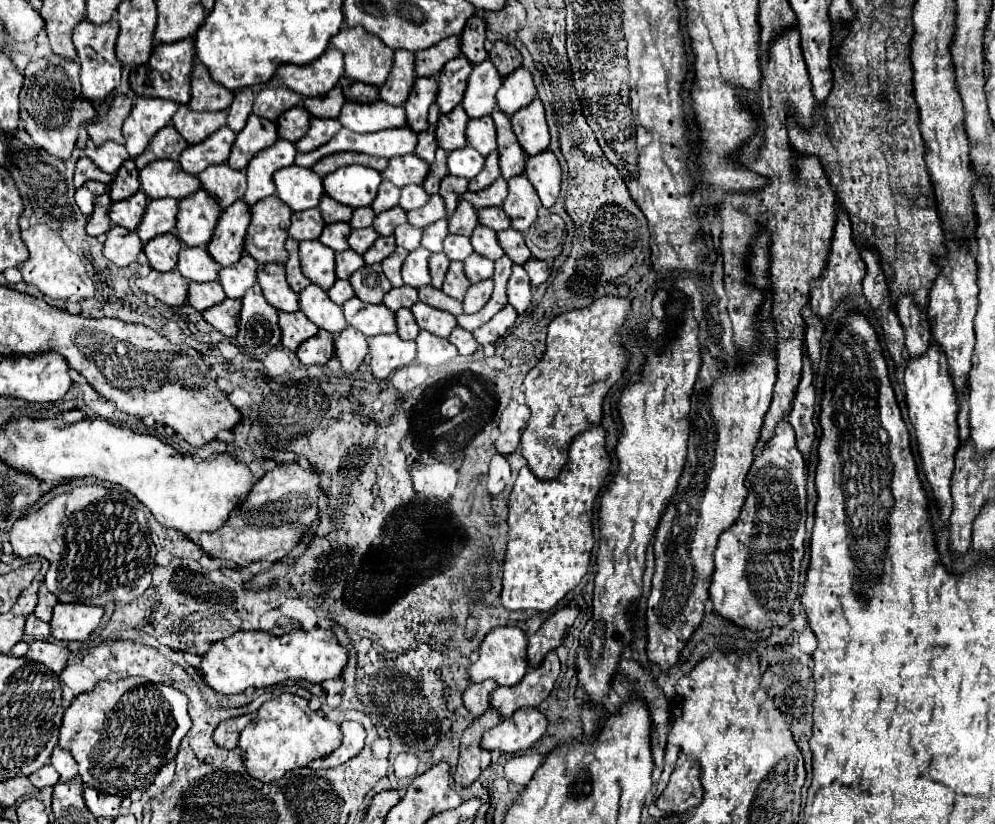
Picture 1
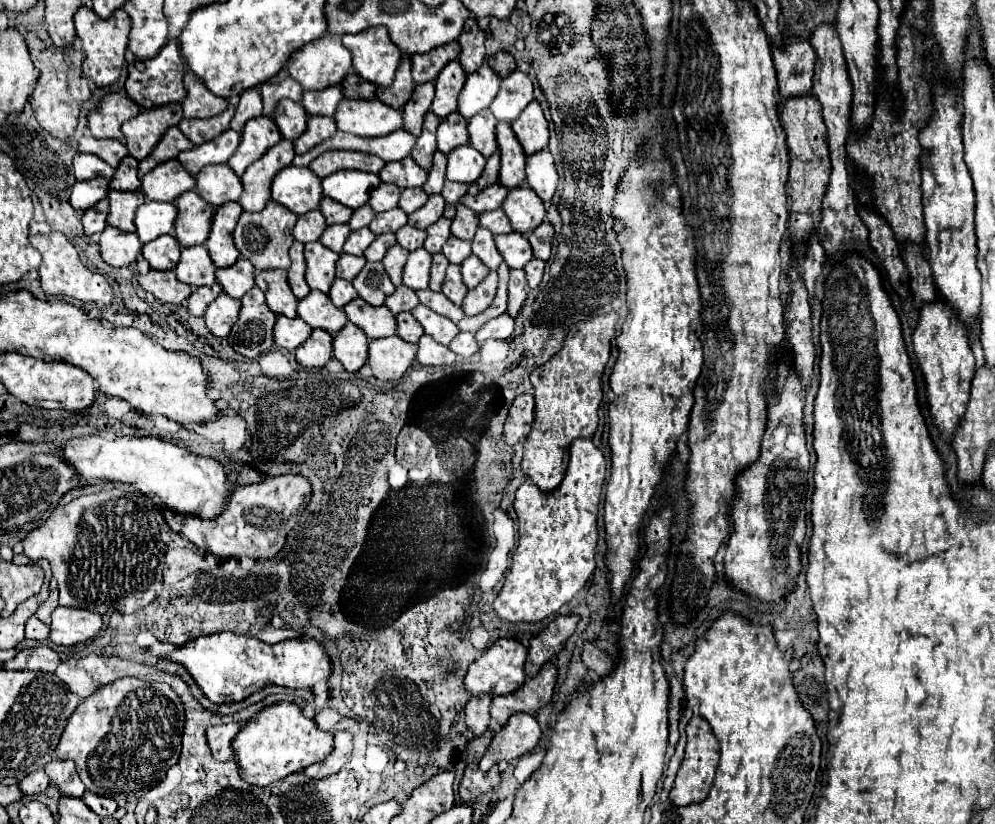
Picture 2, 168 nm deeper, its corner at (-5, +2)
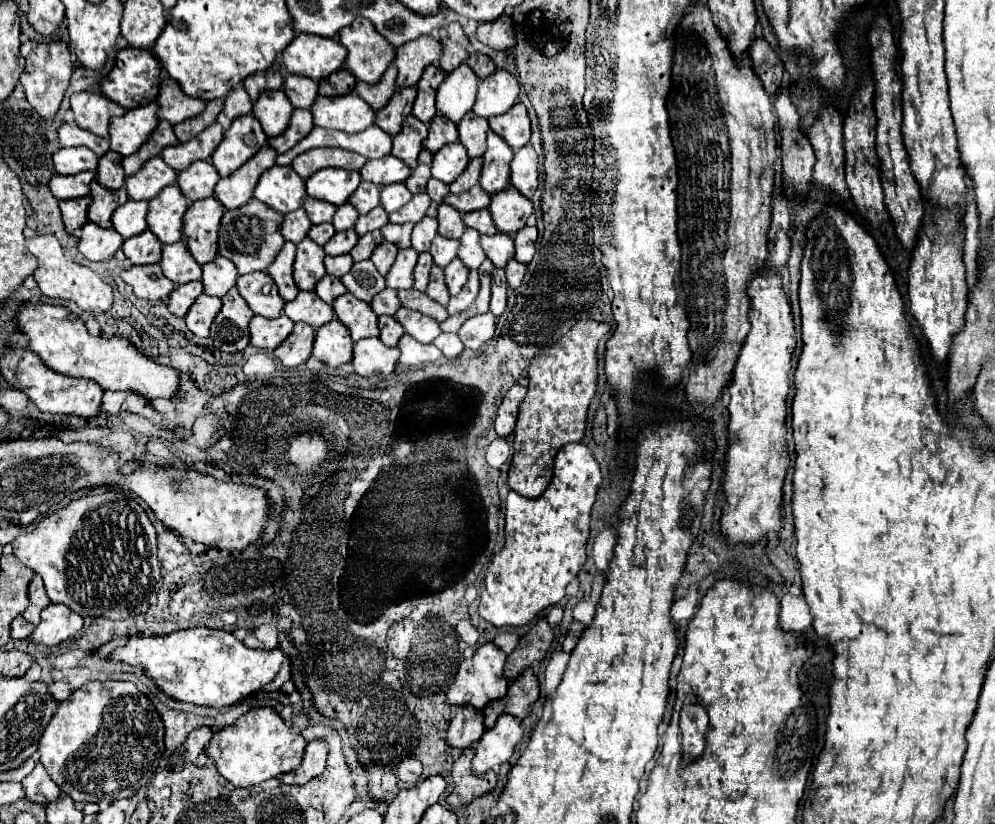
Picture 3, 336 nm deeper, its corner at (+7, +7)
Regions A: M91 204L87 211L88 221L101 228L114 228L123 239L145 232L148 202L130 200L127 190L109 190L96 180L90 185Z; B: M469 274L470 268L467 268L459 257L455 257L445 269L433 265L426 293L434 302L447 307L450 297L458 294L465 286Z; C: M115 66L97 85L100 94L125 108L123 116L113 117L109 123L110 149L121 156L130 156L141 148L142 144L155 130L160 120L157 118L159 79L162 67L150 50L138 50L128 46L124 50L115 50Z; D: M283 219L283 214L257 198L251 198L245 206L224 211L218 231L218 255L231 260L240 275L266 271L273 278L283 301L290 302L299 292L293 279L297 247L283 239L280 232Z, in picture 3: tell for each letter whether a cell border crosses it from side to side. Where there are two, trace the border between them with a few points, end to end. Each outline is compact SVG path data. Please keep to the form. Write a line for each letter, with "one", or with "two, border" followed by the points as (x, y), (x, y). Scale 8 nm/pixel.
A: two, border (129, 200), (127, 199), (121, 204), (110, 216), (110, 224), (112, 226)
B: two, border (444, 269), (444, 282), (450, 296)
C: two, border (155, 101), (149, 101), (139, 107), (125, 110)
D: two, border (285, 241), (275, 256), (266, 271)

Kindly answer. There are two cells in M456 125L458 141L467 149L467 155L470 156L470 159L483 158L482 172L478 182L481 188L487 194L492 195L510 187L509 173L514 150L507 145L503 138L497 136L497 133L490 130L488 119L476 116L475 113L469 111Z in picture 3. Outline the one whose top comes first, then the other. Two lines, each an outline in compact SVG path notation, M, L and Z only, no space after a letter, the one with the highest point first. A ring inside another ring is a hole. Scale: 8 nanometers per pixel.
M472 111L467 112L458 122L458 141L467 149L470 159L482 157L487 150L486 136L490 130L488 119L476 116Z
M489 130L486 136L487 150L483 158L483 167L479 185L487 194L495 194L510 187L510 165L514 157L512 150L503 138Z

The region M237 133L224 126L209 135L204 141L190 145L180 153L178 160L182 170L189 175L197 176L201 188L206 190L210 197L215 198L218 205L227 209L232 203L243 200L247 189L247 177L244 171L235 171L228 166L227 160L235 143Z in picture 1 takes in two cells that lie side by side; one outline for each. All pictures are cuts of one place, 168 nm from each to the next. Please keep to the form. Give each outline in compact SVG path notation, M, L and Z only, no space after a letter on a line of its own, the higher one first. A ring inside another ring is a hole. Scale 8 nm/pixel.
M228 126L218 129L204 141L184 149L177 159L179 165L189 175L198 176L207 167L227 163L236 135Z
M227 163L207 167L197 178L201 188L215 198L222 210L238 200L243 200L247 189L245 172L231 169Z

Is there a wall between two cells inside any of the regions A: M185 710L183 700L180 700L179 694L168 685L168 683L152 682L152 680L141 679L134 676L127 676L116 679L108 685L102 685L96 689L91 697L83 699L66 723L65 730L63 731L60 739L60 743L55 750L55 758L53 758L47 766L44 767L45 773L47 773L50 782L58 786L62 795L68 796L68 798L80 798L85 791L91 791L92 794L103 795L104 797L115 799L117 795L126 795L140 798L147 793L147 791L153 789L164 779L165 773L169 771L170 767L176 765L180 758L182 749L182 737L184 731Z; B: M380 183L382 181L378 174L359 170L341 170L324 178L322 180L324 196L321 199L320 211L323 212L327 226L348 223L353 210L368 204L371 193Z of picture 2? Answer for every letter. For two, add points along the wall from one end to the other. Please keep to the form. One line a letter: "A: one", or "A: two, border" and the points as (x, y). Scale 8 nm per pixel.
A: two, border (55, 757), (69, 758), (75, 764), (76, 773), (86, 790)
B: two, border (324, 196), (326, 195), (337, 200), (352, 210)

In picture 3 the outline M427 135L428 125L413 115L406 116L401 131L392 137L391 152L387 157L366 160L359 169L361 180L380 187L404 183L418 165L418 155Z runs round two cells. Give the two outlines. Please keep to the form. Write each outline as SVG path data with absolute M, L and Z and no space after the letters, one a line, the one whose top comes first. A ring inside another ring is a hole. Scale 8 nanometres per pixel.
M408 115L403 119L399 134L392 137L390 154L404 162L411 171L418 165L418 155L423 150L423 141L428 135L428 125L415 116Z
M388 154L387 157L366 160L362 169L359 169L362 181L367 181L376 186L404 183L411 174L411 169L404 162Z

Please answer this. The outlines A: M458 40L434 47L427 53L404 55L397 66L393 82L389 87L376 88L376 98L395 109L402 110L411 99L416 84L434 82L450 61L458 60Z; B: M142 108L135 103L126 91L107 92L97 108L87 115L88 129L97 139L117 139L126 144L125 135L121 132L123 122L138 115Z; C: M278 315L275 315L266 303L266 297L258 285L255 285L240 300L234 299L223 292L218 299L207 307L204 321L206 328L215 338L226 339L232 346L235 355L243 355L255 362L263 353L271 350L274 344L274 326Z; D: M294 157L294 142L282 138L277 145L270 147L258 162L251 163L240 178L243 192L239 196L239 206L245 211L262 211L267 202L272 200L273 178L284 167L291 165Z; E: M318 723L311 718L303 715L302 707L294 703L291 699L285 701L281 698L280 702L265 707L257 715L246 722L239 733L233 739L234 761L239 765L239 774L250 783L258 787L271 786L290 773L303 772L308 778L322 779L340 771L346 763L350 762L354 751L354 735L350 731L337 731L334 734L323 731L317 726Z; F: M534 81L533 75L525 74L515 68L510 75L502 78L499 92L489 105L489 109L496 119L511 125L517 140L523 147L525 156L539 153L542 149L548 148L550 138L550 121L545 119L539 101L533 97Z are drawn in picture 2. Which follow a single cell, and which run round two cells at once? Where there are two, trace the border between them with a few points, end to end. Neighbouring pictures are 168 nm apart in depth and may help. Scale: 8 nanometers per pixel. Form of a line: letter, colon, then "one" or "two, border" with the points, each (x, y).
A: two, border (410, 56), (411, 75), (416, 83)
B: one
C: two, border (240, 300), (241, 305), (238, 310), (238, 317), (230, 327), (226, 338)
D: one
E: two, border (334, 734), (332, 751), (302, 771)
F: two, border (535, 99), (517, 118), (509, 123)

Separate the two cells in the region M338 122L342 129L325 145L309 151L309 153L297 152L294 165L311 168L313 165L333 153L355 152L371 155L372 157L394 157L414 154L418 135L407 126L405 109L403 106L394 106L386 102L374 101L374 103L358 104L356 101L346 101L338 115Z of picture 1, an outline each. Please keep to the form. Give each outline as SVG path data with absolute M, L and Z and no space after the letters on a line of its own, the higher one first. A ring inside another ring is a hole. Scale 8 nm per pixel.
M381 99L365 104L344 102L338 122L351 132L363 134L407 126L404 107L386 104Z
M408 126L384 129L376 133L356 133L342 128L328 143L309 151L297 152L294 165L311 168L313 165L333 153L355 152L372 157L394 157L414 154L418 144L418 135Z

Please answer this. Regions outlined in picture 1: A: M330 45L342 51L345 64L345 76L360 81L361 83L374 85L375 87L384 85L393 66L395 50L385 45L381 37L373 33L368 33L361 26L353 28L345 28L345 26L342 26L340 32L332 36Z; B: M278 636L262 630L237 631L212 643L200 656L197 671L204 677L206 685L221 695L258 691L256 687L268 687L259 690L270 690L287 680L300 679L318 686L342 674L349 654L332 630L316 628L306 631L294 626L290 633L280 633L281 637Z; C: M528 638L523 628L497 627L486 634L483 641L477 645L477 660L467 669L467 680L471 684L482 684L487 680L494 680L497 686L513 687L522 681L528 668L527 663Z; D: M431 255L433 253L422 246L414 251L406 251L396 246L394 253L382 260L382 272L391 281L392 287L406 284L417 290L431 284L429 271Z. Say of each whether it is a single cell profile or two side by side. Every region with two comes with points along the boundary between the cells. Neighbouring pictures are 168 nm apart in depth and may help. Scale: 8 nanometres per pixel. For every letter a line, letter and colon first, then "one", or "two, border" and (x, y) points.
A: one
B: one
C: one
D: two, border (409, 251), (400, 269), (401, 279), (405, 283)

